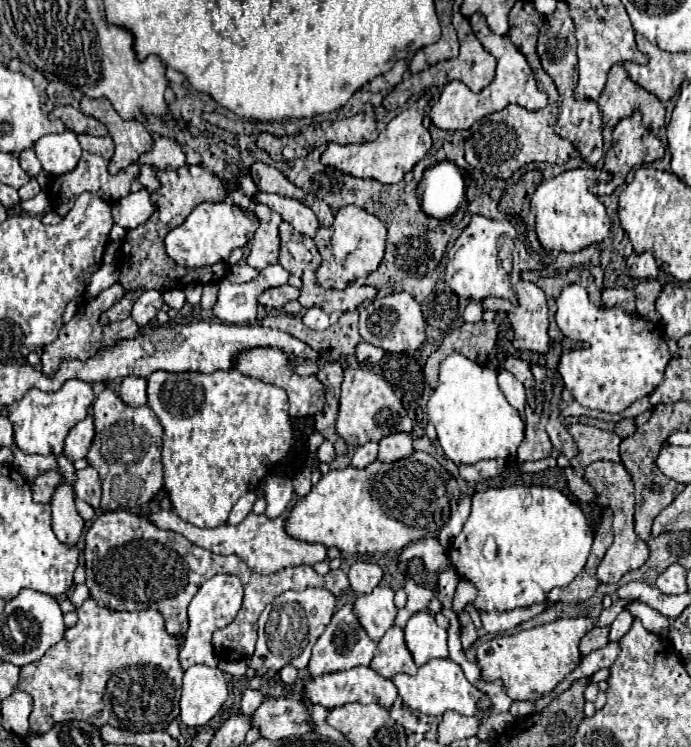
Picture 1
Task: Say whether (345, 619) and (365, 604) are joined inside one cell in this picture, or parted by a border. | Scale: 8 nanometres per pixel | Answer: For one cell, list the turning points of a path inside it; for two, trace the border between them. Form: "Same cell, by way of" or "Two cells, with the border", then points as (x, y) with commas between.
Two cells, with the border (353, 604), (352, 611), (358, 618), (360, 625), (366, 630), (368, 637), (372, 641), (377, 642)

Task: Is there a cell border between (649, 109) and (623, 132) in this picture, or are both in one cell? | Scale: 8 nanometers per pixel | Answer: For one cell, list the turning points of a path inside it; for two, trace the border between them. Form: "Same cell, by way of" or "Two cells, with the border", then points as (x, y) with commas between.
Two cells, with the border (614, 128), (622, 119), (630, 117), (635, 112), (639, 112), (642, 125), (655, 133)

